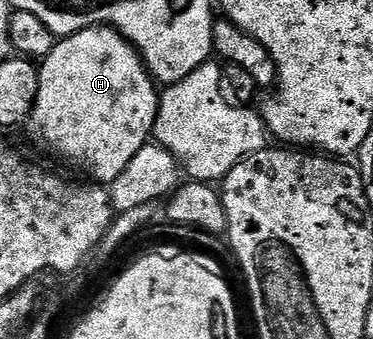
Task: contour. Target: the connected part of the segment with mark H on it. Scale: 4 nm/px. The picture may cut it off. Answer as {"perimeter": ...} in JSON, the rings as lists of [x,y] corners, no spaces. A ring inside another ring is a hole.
{"perimeter":[[[87,27],[61,38],[55,49],[39,64],[38,97],[32,106],[30,123],[56,151],[81,163],[100,185],[110,185],[134,161],[138,149],[149,146],[156,115],[160,112],[158,84],[144,65],[144,58],[112,27]]]}

